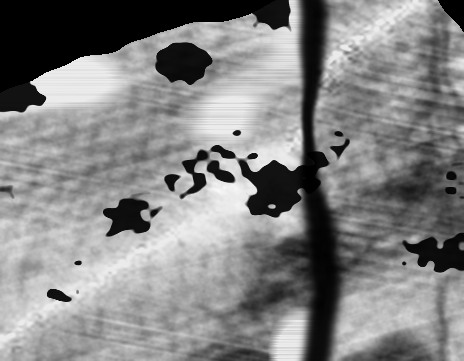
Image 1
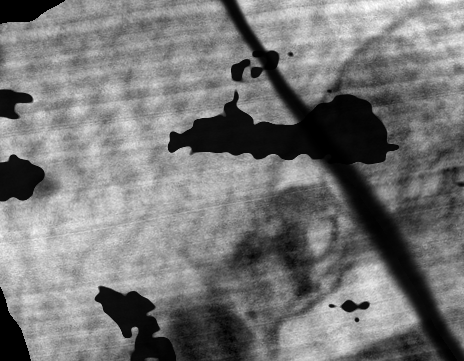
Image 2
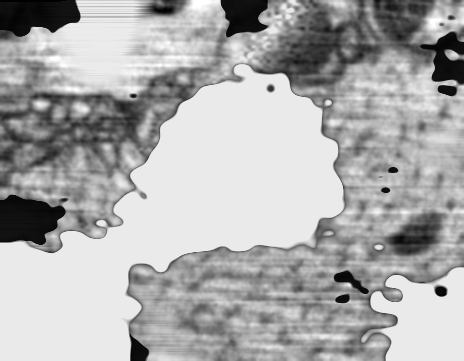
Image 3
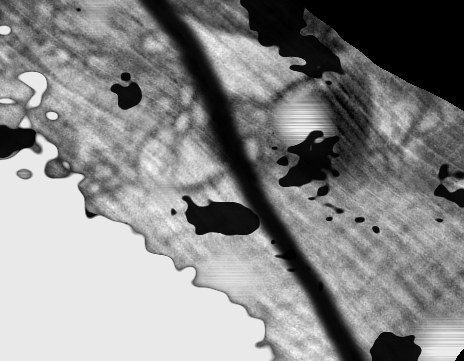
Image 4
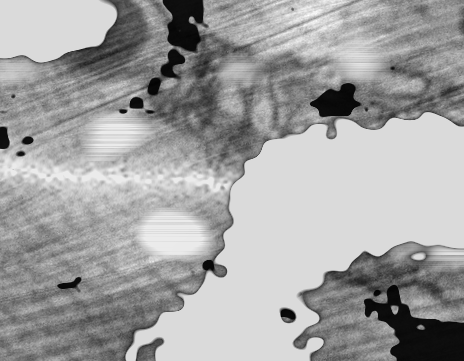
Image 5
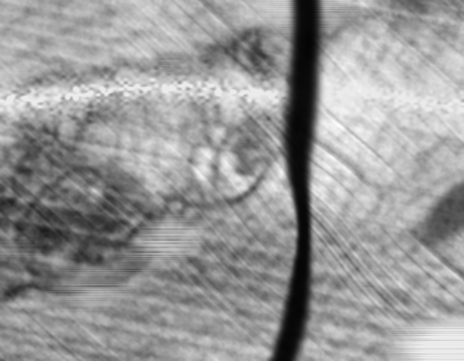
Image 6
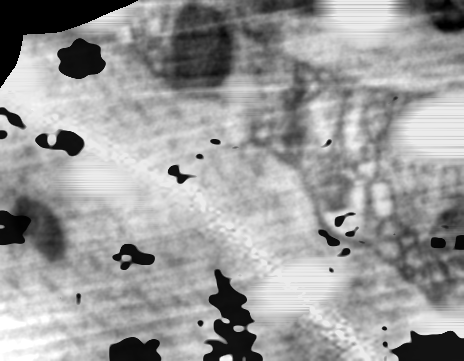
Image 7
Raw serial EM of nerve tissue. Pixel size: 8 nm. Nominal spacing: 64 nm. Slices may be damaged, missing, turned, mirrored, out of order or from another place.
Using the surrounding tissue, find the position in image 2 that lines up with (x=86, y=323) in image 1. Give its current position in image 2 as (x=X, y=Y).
(x=68, y=261)

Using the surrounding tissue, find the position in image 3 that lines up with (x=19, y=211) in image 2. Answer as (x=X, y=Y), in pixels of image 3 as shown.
(x=430, y=227)

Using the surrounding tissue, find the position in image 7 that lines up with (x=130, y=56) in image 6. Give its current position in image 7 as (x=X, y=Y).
(x=419, y=90)

